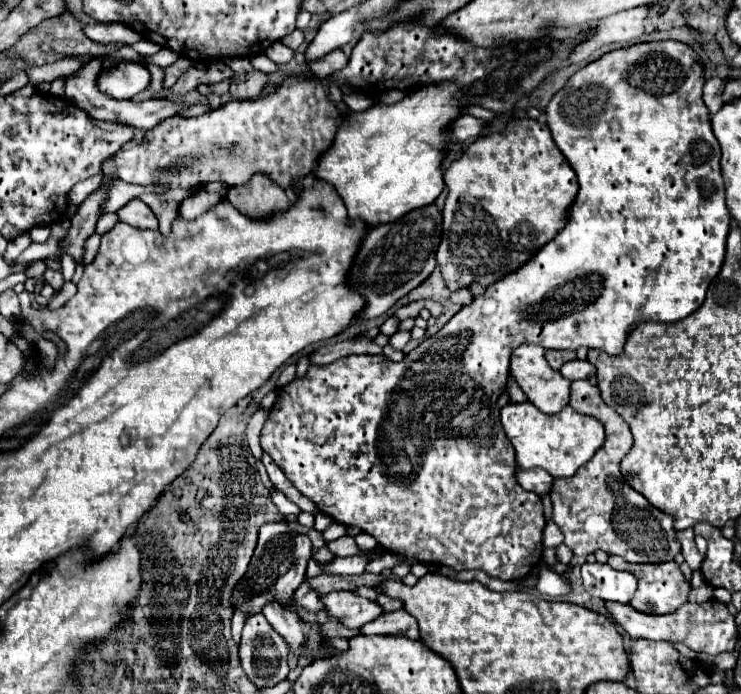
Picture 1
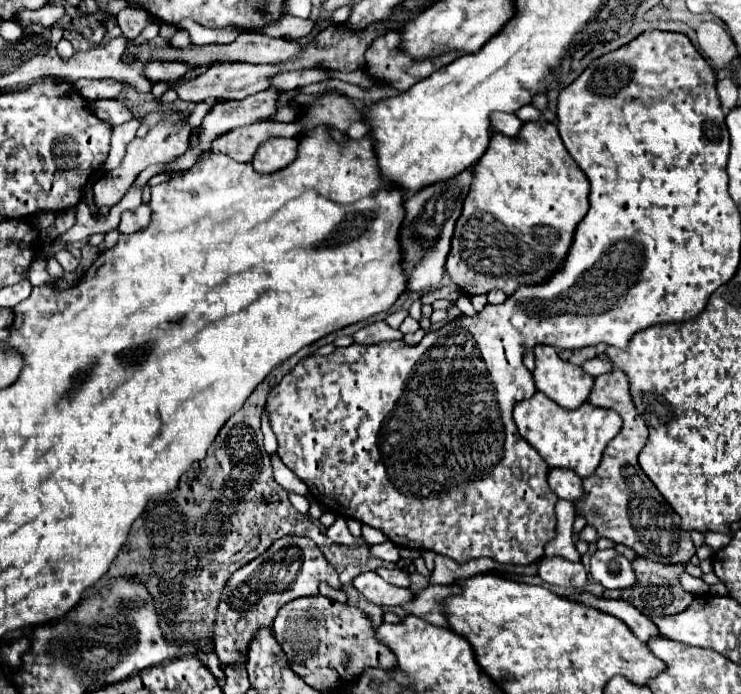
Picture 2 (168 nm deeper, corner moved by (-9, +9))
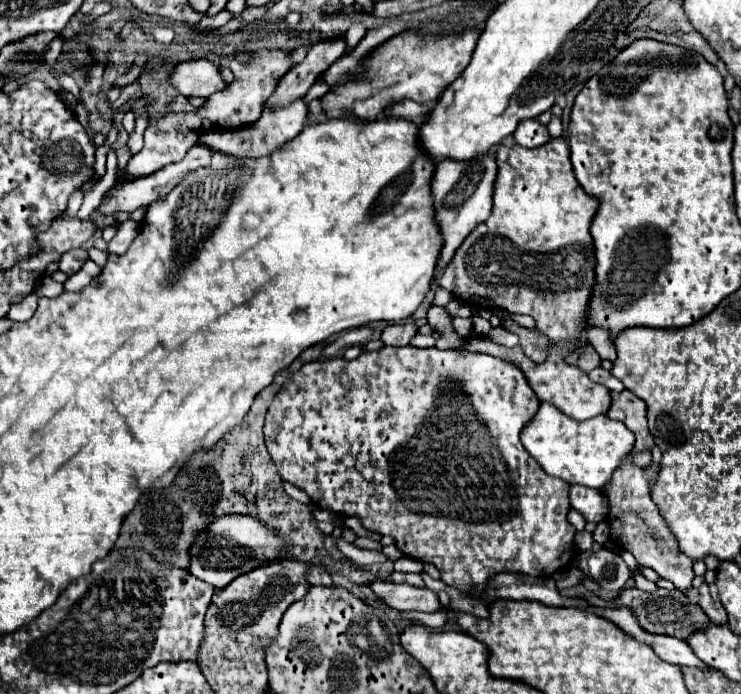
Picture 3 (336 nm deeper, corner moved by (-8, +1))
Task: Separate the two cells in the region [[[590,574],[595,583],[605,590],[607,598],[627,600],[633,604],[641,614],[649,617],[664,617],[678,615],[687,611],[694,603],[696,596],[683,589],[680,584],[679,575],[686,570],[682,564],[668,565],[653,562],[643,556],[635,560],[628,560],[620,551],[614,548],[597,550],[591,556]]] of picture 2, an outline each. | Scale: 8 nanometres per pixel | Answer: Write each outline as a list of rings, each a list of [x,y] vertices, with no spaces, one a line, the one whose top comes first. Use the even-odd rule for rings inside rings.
[[[614,548],[597,550],[591,556],[590,574],[603,589],[627,589],[636,584],[632,561]]]
[[[638,556],[632,560],[632,568],[635,571],[636,584],[627,589],[604,589],[607,598],[627,600],[633,604],[641,614],[649,617],[664,617],[678,615],[687,611],[691,604],[694,603],[696,596],[683,589],[680,584],[679,575],[686,570],[682,564],[668,565],[659,562],[653,562],[643,556]]]

